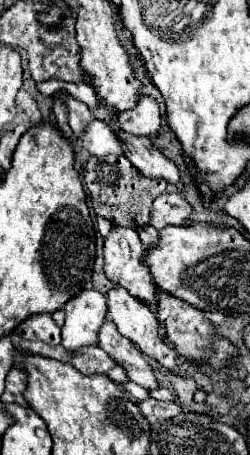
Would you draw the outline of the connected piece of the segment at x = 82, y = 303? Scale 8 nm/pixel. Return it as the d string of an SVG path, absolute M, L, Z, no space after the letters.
M85 290L65 304L65 326L61 346L69 352L77 352L83 346L97 344L99 328L107 318L105 296L97 290Z

